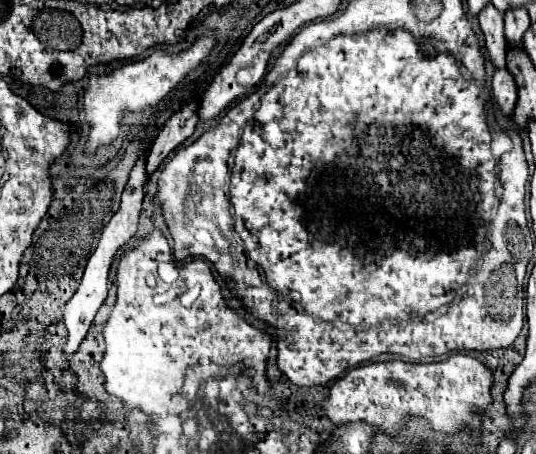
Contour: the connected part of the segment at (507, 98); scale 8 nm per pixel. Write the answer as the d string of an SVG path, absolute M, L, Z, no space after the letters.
M497 70L491 82L491 90L503 116L511 116L517 104L517 88L515 88L515 80L511 78L511 74L507 70Z

